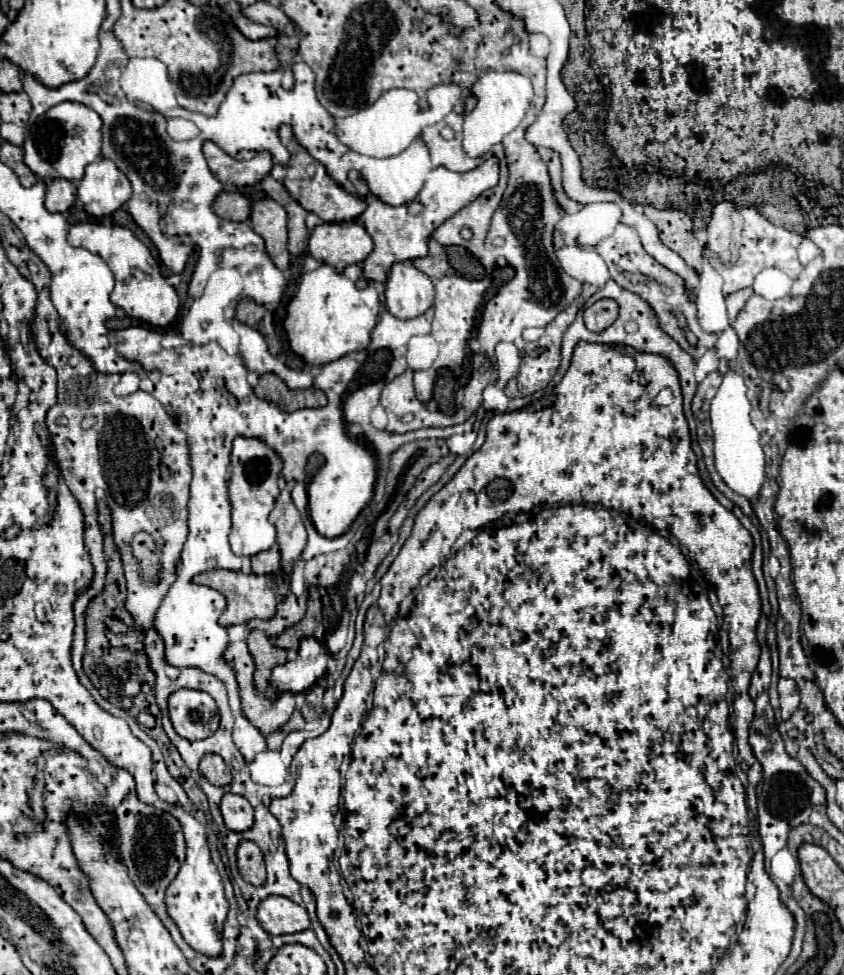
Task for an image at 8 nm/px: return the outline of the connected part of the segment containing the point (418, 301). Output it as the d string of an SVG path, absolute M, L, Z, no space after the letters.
M402 261L390 267L384 297L386 309L394 317L418 317L432 305L434 285L428 275Z

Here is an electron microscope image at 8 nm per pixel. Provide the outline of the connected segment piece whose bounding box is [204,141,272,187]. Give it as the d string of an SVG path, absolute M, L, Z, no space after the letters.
M206 141L204 143L204 157L208 161L210 171L214 177L222 183L232 183L236 187L254 185L262 177L266 177L272 169L272 155L270 153L258 153L250 161L236 161L230 155L226 155L216 143Z

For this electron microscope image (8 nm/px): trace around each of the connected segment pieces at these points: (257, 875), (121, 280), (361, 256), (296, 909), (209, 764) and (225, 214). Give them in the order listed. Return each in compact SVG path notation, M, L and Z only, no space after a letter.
M242 841L238 845L238 871L252 885L262 885L266 881L262 851L252 841Z
M78 223L70 227L68 243L100 255L108 263L108 267L116 277L116 287L110 295L110 301L116 307L124 309L128 317L140 319L152 327L168 327L174 323L180 311L180 299L174 287L170 287L166 279L160 275L160 269L154 257L150 255L148 247L140 239L136 239L130 229L120 225L104 227L98 223Z
M320 223L312 229L308 239L308 253L318 263L332 265L338 273L346 265L362 263L372 251L372 237L364 225L350 223Z
M270 895L262 899L258 905L256 919L262 925L262 929L270 935L296 933L310 927L306 909L280 895Z
M208 753L202 757L200 761L200 773L212 783L212 785L230 785L232 783L232 773L230 769L226 767L224 759L220 755L214 755L214 753Z
M222 191L212 205L214 213L228 221L246 221L250 215L250 201L240 193Z

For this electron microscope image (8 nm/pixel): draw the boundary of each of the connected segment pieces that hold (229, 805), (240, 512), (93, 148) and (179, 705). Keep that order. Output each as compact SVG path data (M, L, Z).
M226 793L222 797L220 811L222 811L226 827L232 831L246 831L254 823L254 809L242 795Z
M246 437L234 439L230 461L232 461L232 477L228 485L228 497L232 505L230 545L236 555L252 557L258 555L260 551L268 551L276 543L276 529L268 521L268 515L274 509L274 501L280 493L278 477L282 461L260 439L246 439Z
M60 103L48 109L32 127L24 141L24 161L44 181L68 179L80 181L84 177L86 165L90 165L100 155L100 127L102 119L96 111L82 103Z
M196 689L174 691L168 697L168 715L176 733L188 741L210 737L220 721L214 699Z

